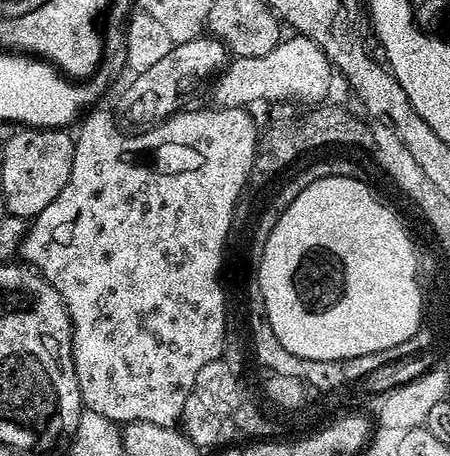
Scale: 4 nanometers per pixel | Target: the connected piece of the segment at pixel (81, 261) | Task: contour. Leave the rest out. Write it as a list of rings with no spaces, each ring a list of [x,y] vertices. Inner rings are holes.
[[[211,107],[177,111],[175,116],[168,117],[161,124],[131,134],[122,131],[111,111],[89,111],[79,121],[80,133],[74,136],[74,166],[66,186],[62,186],[58,198],[54,198],[54,202],[50,202],[50,206],[46,206],[46,210],[39,212],[27,225],[24,243],[18,251],[31,267],[48,279],[50,286],[54,286],[68,311],[72,323],[72,361],[85,409],[102,414],[102,418],[110,418],[120,426],[134,422],[154,422],[167,428],[179,425],[182,406],[186,406],[186,398],[196,386],[197,369],[220,351],[221,299],[214,279],[232,202],[248,171],[249,160],[254,158],[252,134],[256,120],[248,117],[244,108]]]

